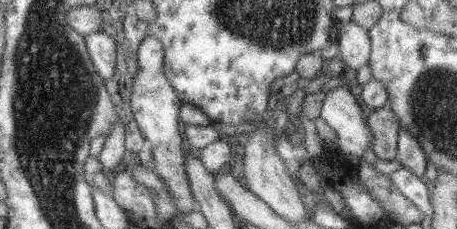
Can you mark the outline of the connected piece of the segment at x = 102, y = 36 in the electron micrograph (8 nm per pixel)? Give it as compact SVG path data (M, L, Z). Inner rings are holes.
M103 31L93 32L83 36L91 55L93 66L101 70L101 78L109 78L115 70L115 40Z

